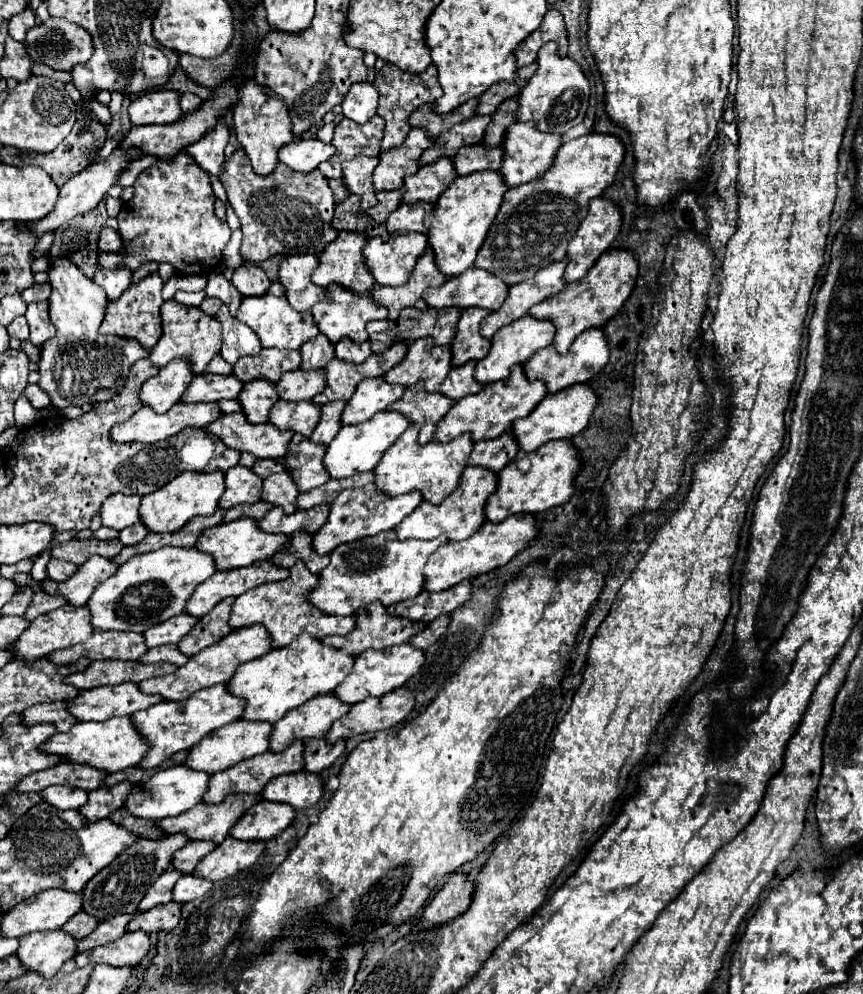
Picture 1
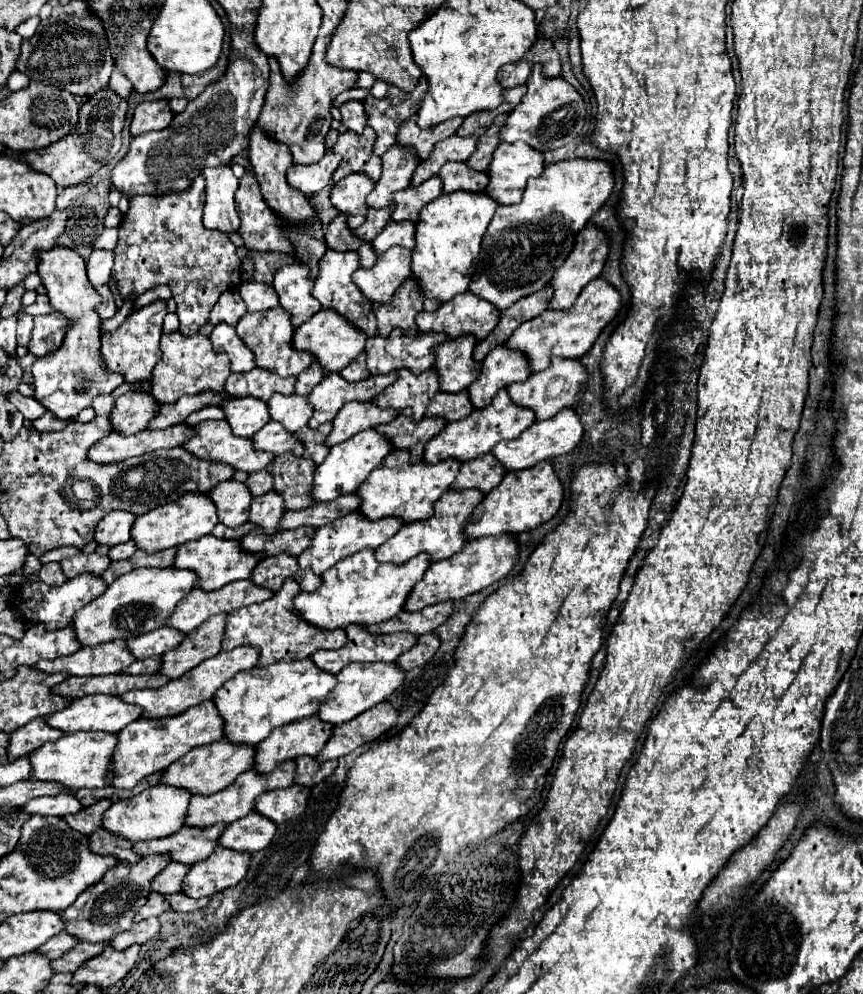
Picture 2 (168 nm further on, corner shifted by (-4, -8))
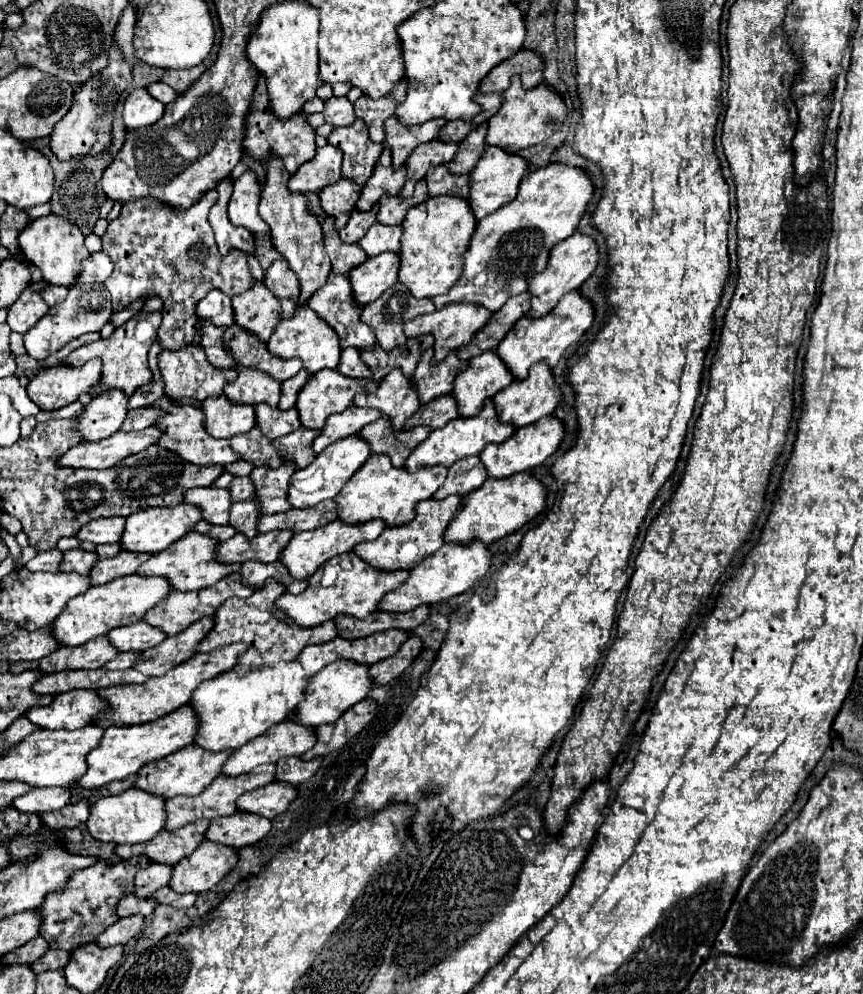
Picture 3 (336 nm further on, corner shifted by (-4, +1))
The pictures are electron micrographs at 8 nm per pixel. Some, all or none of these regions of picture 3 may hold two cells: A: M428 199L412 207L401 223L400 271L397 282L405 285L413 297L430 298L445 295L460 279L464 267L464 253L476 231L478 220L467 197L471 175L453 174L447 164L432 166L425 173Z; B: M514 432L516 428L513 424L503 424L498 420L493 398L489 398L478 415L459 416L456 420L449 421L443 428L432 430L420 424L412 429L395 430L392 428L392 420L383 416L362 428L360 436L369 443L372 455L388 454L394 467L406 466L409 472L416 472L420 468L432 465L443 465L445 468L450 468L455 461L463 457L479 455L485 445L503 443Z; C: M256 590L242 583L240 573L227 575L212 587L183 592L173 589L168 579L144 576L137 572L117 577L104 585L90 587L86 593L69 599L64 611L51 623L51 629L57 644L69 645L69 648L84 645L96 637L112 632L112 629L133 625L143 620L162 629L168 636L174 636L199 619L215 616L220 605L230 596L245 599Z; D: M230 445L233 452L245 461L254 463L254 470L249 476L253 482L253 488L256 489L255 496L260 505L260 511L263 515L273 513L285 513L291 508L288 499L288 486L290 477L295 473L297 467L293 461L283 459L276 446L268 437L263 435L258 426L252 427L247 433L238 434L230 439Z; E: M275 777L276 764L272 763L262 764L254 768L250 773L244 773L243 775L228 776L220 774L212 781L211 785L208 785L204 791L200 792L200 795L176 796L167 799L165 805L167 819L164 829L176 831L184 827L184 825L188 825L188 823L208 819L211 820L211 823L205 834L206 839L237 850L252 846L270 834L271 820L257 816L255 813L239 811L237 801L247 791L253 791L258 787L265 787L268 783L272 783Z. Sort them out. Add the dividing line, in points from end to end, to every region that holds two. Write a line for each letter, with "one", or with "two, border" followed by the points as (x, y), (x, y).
A: two, border (429, 196), (457, 195), (466, 199)
B: two, border (432, 430), (406, 457), (405, 465)
C: two, border (172, 588), (163, 599), (143, 615), (144, 619)
D: two, border (285, 461), (275, 467), (265, 463), (255, 468)
E: two, border (238, 811), (236, 810), (232, 814), (219, 816), (211, 820)

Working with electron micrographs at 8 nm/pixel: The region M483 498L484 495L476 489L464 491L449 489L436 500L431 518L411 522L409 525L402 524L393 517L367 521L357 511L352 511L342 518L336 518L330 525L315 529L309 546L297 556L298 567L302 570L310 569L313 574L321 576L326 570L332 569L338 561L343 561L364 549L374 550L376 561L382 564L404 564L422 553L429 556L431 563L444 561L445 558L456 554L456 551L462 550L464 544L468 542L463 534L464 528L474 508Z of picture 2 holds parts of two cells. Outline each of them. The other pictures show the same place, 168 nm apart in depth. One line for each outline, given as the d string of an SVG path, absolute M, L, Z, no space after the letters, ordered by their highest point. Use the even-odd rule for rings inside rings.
M476 489L447 490L439 500L436 500L431 518L411 522L409 525L402 524L400 530L392 538L384 542L379 548L374 549L376 561L382 564L400 565L423 553L429 556L431 563L434 563L444 561L445 558L456 554L456 551L462 550L464 544L468 542L463 534L464 528L474 508L483 498L484 495Z
M352 511L342 518L336 518L335 522L330 525L315 529L309 546L297 556L298 567L302 570L310 569L313 574L321 576L326 570L332 569L338 561L343 561L352 554L357 554L364 549L379 548L400 530L401 525L401 521L393 517L382 518L379 521L367 521L357 511Z

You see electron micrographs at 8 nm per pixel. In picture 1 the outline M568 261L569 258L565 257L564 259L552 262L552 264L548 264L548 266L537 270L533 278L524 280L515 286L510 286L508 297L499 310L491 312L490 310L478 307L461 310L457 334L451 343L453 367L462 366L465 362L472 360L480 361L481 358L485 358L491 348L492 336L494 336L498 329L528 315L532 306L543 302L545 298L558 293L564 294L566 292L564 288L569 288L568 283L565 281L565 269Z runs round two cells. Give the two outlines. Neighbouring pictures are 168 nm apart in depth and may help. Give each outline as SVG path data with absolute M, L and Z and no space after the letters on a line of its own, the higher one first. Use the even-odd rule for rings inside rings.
M569 258L557 260L537 270L533 278L509 287L508 297L499 310L491 312L481 323L482 335L491 338L496 331L510 322L528 315L532 306L554 294L564 294L569 288L565 281L565 269Z
M471 307L461 310L456 337L452 340L452 364L462 366L472 360L485 358L491 348L491 338L481 333L481 323L490 310Z

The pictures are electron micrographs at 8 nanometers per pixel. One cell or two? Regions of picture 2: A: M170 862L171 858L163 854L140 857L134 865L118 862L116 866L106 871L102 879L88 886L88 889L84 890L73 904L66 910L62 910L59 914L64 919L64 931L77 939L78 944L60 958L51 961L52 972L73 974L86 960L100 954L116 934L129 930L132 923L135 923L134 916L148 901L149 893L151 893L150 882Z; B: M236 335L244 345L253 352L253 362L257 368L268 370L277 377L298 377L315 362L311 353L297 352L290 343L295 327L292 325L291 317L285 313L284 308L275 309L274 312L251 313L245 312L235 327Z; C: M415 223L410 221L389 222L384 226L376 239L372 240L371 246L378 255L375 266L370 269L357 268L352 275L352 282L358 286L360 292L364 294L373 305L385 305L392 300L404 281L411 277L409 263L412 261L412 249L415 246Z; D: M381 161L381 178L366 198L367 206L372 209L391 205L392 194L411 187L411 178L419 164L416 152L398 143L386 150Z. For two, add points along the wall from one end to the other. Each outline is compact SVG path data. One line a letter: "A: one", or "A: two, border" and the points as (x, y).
A: two, border (78, 943), (87, 941), (92, 944), (105, 944)
B: one
C: two, border (411, 250), (402, 245), (393, 245), (378, 255)
D: one

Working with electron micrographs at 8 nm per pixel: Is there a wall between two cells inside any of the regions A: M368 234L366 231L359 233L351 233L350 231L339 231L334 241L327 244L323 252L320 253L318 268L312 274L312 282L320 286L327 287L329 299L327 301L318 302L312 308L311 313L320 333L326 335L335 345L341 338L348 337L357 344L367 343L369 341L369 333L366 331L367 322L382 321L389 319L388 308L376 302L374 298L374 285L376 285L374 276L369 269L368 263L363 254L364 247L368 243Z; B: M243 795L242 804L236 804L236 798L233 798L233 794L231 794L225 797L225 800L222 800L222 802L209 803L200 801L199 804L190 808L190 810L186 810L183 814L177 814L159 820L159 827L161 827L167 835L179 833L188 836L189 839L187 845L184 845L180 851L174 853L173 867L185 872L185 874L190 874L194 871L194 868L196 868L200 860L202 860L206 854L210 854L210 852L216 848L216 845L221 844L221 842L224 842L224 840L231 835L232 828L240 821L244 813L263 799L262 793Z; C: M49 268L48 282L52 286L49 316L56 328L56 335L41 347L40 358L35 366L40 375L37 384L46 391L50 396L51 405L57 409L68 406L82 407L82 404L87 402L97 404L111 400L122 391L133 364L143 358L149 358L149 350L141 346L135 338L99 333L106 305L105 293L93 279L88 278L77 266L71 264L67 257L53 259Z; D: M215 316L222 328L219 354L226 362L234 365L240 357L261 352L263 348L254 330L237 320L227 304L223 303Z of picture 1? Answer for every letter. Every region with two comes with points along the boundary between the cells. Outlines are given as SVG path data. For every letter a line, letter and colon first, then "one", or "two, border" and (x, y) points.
A: two, border (373, 286), (359, 292), (334, 282), (327, 287)
B: two, border (189, 840), (207, 839), (217, 844)
C: one
D: one

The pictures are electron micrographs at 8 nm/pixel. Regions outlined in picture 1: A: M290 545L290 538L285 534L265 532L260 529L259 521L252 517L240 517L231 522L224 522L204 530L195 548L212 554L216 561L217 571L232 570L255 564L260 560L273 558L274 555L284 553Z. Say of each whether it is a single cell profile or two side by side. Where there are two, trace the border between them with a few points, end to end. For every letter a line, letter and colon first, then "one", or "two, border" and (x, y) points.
A: one

